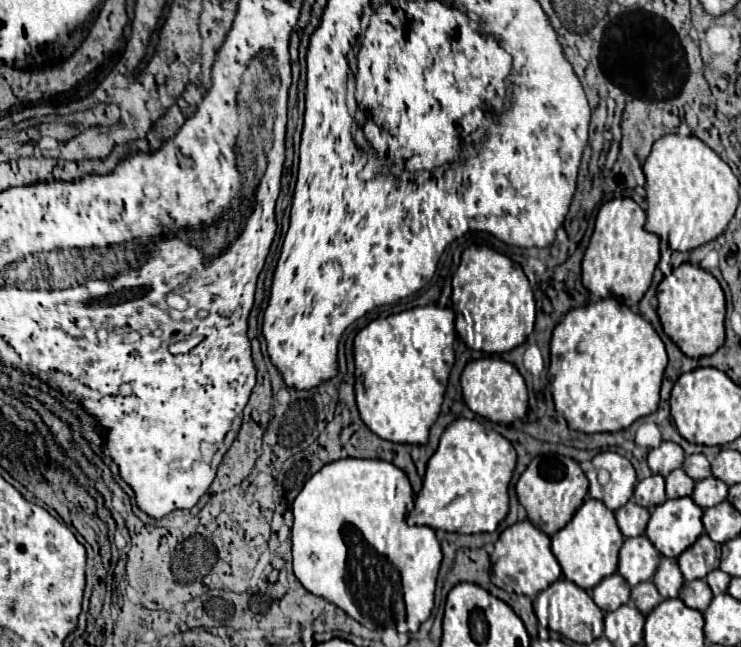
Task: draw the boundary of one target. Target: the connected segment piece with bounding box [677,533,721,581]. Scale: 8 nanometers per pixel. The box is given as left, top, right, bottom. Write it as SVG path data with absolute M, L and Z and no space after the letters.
M705 533L699 537L699 541L695 541L695 545L691 545L691 549L683 551L679 555L679 569L683 573L683 577L687 581L693 579L703 579L709 573L709 561L707 561L707 549L715 547L715 561L711 563L711 571L719 567L719 553L721 553L721 545L713 543Z

